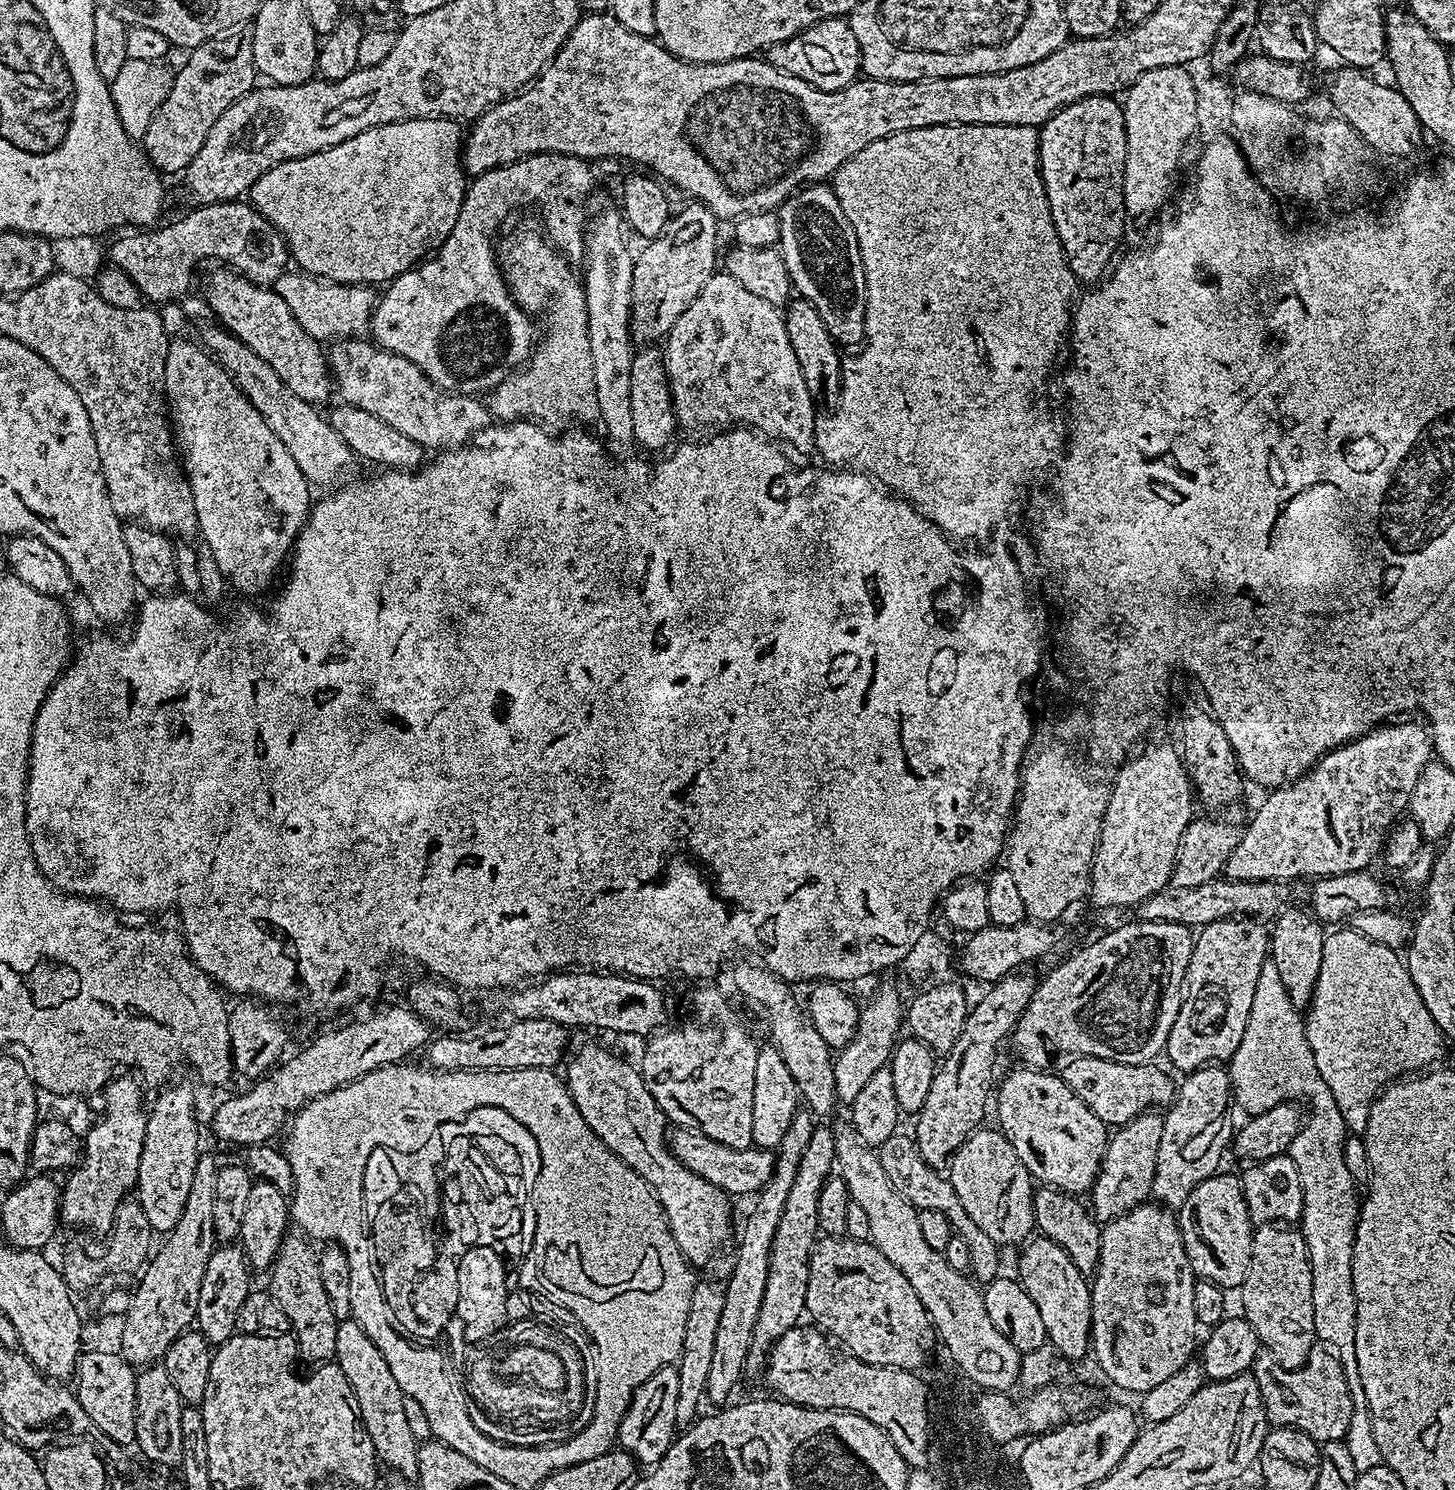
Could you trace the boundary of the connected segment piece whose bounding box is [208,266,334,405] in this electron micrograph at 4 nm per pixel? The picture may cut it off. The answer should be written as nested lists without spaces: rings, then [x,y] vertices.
[[[220,266],[220,269],[208,280],[208,304],[216,311],[215,319],[229,332],[234,333],[243,344],[250,346],[250,350],[254,350],[254,354],[258,354],[262,362],[267,362],[270,370],[274,370],[274,374],[278,374],[278,378],[282,378],[282,382],[286,382],[286,386],[290,386],[290,390],[294,390],[298,398],[319,405],[320,400],[326,399],[330,394],[333,395],[334,381],[330,375],[328,357],[321,341],[316,340],[306,330],[302,330],[298,318],[290,314],[290,306],[286,306],[286,302],[282,302],[282,298],[278,298],[278,294],[271,287],[256,284],[239,272]]]

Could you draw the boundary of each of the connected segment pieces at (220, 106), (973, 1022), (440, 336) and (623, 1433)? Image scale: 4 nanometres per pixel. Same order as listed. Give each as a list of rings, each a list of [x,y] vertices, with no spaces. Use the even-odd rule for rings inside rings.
[[[237,26],[218,30],[218,34],[214,34],[214,38],[191,49],[187,56],[188,61],[180,69],[175,69],[170,94],[166,94],[162,106],[158,106],[158,110],[154,110],[154,114],[150,118],[150,126],[146,126],[146,134],[142,141],[142,151],[148,161],[153,168],[164,174],[167,172],[183,173],[184,169],[188,167],[188,163],[194,158],[194,154],[198,154],[198,150],[202,150],[202,142],[206,142],[206,134],[210,134],[214,122],[218,122],[218,118],[231,104],[238,98],[242,98],[247,92],[252,91],[258,84],[251,27]]]
[[[1017,970],[1006,974],[998,986],[989,987],[992,989],[971,1005],[962,1034],[958,1034],[958,1042],[939,1061],[934,1082],[930,1082],[930,1094],[915,1117],[914,1139],[920,1156],[931,1168],[943,1169],[943,1164],[945,1167],[952,1155],[985,1123],[984,1111],[987,1108],[989,1111],[990,1093],[994,1088],[992,1067],[996,1064],[996,1047],[1013,1035],[1014,1025],[1028,1008],[1037,983],[1038,976],[1032,970]]]
[[[536,152],[533,156],[486,170],[481,176],[475,177],[467,185],[458,222],[454,222],[450,234],[435,249],[434,255],[409,268],[401,276],[394,277],[383,289],[385,292],[381,296],[379,293],[370,321],[371,339],[387,352],[402,355],[416,363],[439,389],[453,388],[456,394],[480,394],[483,388],[495,389],[499,386],[505,376],[529,357],[534,348],[534,339],[532,324],[528,321],[531,320],[529,313],[512,297],[498,263],[497,249],[492,249],[492,235],[515,208],[540,204],[544,211],[544,224],[548,227],[547,235],[560,246],[579,245],[586,227],[588,195],[596,188],[596,176],[592,168],[593,165],[580,156]]]
[[[675,1366],[659,1368],[646,1383],[636,1389],[628,1412],[620,1423],[618,1444],[641,1465],[655,1466],[666,1454],[677,1435],[674,1413],[678,1407],[678,1370]]]

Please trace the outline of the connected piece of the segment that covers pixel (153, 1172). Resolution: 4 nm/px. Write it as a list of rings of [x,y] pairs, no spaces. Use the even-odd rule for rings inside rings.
[[[176,1084],[167,1088],[153,1104],[151,1101],[147,1113],[146,1138],[135,1187],[142,1210],[146,1210],[146,1219],[156,1234],[171,1232],[178,1218],[182,1218],[182,1206],[186,1206],[186,1198],[190,1195],[194,1166],[202,1155],[200,1128],[196,1125],[196,1096],[191,1086]]]

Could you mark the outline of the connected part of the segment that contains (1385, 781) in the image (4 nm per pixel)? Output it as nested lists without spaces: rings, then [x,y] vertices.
[[[1412,718],[1405,720],[1408,720],[1405,724],[1388,722],[1385,728],[1376,728],[1365,736],[1357,735],[1339,748],[1325,752],[1310,771],[1292,784],[1269,791],[1248,828],[1246,824],[1241,831],[1238,846],[1234,846],[1224,864],[1223,879],[1281,882],[1299,876],[1323,878],[1365,871],[1368,863],[1381,855],[1388,833],[1403,817],[1400,815],[1405,815],[1414,786],[1434,756],[1431,731],[1423,723],[1415,724]]]

